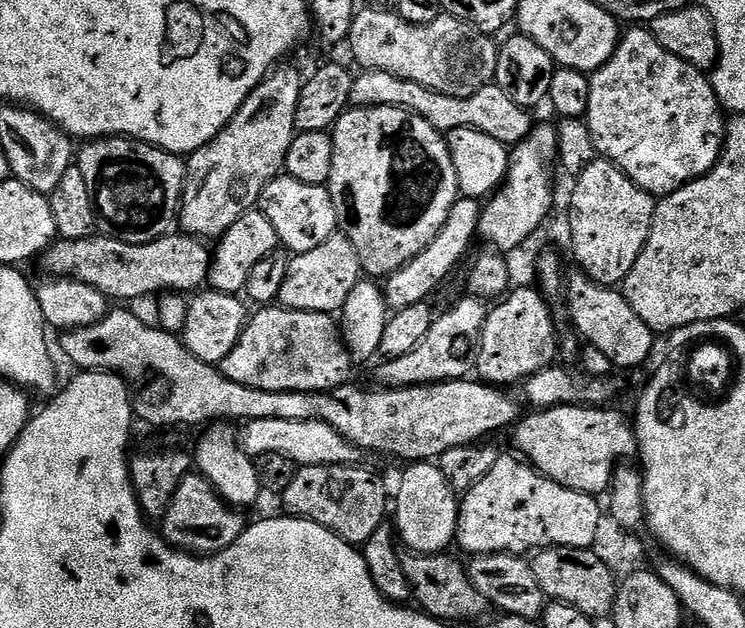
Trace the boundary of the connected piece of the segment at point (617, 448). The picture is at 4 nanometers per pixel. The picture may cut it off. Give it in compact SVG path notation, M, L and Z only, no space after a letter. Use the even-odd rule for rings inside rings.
M559 404L557 408L529 411L529 416L527 413L515 425L515 451L541 476L549 476L575 492L599 497L611 489L618 461L637 451L636 434L629 417L627 420L622 413L610 409L608 406Z

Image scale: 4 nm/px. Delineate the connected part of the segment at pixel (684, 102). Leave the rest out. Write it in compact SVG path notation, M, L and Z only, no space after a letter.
M644 26L629 27L627 31L621 35L619 44L613 50L612 57L610 57L597 72L591 73L590 104L588 106L586 119L590 134L594 138L594 146L596 147L597 153L599 153L603 159L610 161L614 166L622 169L639 188L646 190L650 195L657 198L669 196L672 192L676 192L692 180L698 179L699 176L705 176L706 173L716 165L720 157L720 151L724 149L726 116L720 107L720 99L714 94L711 79L709 79L701 69L690 66L682 58L670 54L670 50L663 48L663 46L654 39L651 31Z

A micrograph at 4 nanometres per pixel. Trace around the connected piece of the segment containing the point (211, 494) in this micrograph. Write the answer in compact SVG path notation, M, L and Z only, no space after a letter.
M189 474L178 486L172 505L162 518L162 535L174 548L201 556L213 556L230 547L243 534L246 519L243 511L237 510L223 500L212 488L210 481L199 474Z

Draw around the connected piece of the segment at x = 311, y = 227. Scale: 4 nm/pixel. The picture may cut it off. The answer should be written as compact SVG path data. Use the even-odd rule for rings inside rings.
M281 174L269 182L266 186L266 190L262 190L258 208L259 211L266 214L266 218L270 218L270 226L274 226L274 234L278 234L280 244L287 248L289 253L292 254L315 250L316 247L322 246L322 242L326 242L326 238L335 236L338 232L334 202L330 198L327 187L323 184L298 182L298 178Z

